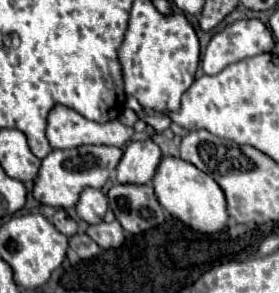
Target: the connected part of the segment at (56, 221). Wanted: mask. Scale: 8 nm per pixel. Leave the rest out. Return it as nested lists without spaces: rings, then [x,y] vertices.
[[[59,209],[59,211],[53,215],[51,223],[53,223],[63,235],[67,235],[67,237],[73,237],[73,235],[77,233],[77,223],[75,223],[75,221],[67,215],[67,211],[63,211],[63,209]]]

